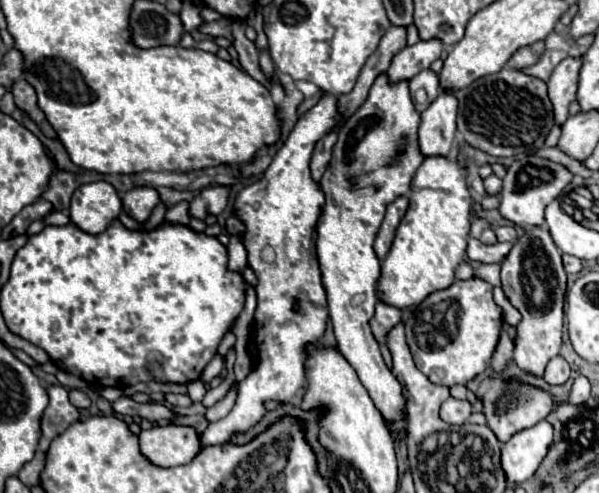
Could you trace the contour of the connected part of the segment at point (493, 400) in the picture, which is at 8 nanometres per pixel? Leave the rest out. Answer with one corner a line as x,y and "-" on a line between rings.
502,376
484,378
478,386
476,396
482,402
482,414
486,416
486,424
502,444
508,442
516,432
544,420
548,414
554,412
554,406
556,406
552,392
546,392
530,384
518,384
518,380
512,380
512,378
506,380

